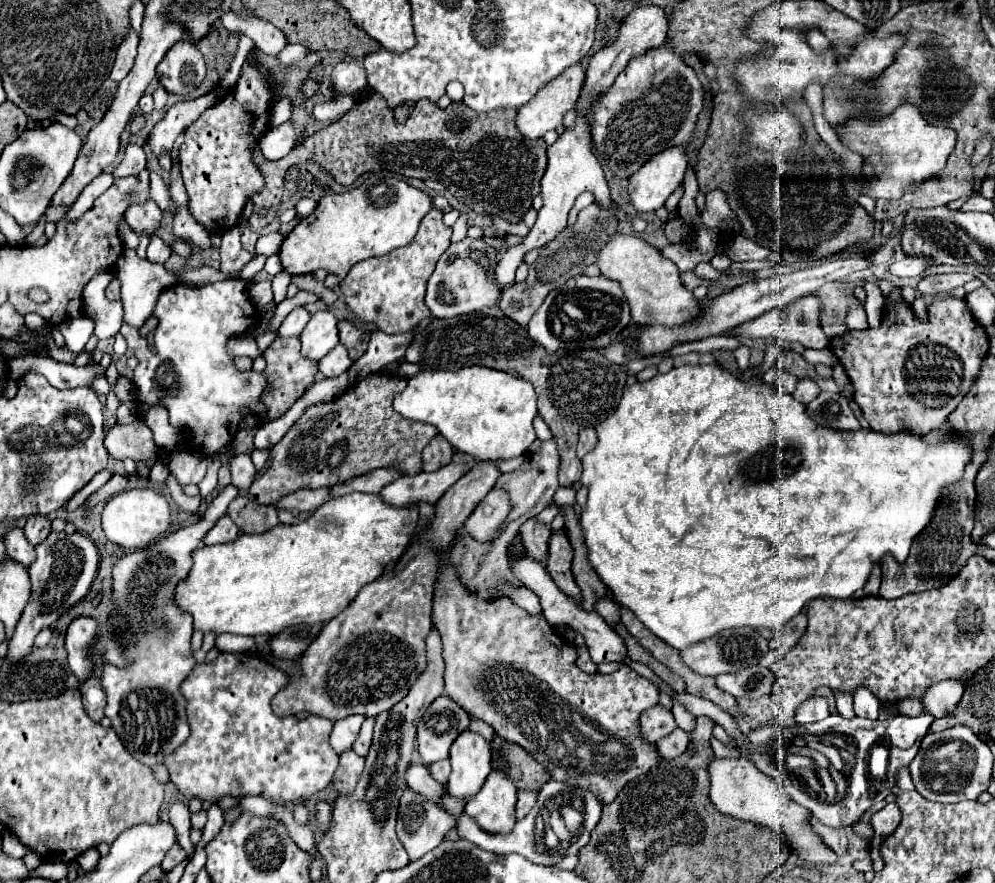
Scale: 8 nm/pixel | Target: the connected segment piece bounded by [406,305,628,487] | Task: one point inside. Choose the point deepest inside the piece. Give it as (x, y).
(576, 389)

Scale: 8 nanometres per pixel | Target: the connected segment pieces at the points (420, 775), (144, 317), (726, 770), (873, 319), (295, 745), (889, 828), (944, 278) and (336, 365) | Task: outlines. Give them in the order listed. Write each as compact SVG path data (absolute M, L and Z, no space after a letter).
M408 765L408 771L406 771L406 783L412 791L418 791L420 795L424 795L426 799L438 803L440 797L444 795L444 785L436 783L432 779L432 775L428 773L428 769L424 765Z
M124 249L116 271L112 271L116 279L120 279L122 283L122 303L124 303L124 323L140 329L150 317L152 317L152 307L156 307L156 299L160 297L160 291L164 291L166 287L172 287L178 283L176 273L168 271L164 265L160 263L150 263L146 259L140 259L136 255L136 251L132 249Z
M712 757L708 763L710 773L710 799L716 805L716 809L724 815L742 819L742 821L754 821L760 825L766 825L774 831L780 831L788 837L792 849L796 855L800 855L808 863L834 863L836 855L818 839L808 825L808 811L800 805L796 805L792 799L788 799L780 787L768 775L752 767L752 763L746 757Z
M866 281L864 289L866 289L864 309L866 309L866 315L868 315L868 325L876 327L876 325L880 325L880 311L882 311L882 305L884 305L884 297L882 297L878 285L872 283L872 281Z
M220 653L210 665L194 667L190 671L180 685L186 699L190 737L172 755L168 755L168 759L164 759L170 781L186 799L218 801L224 795L260 795L276 805L288 805L308 799L332 783L332 775L340 759L328 743L334 723L320 715L308 715L308 719L298 719L296 715L274 715L270 701L286 685L288 675L284 671L272 667L268 661L248 657L244 653Z
M886 803L880 811L876 811L872 815L872 827L874 827L874 835L876 839L884 839L888 835L892 835L892 831L896 831L896 827L900 825L900 807L896 803Z
M936 273L936 275L926 275L918 283L918 291L924 293L924 295L936 295L936 293L960 287L966 281L970 281L972 277L974 275L970 275L970 273Z
M336 345L328 355L318 361L318 369L324 377L338 377L340 373L348 371L352 359L348 357L348 349L344 345Z

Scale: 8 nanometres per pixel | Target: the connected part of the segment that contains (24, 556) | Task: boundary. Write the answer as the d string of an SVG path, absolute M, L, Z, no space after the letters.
M12 529L10 533L4 535L4 543L6 543L6 549L8 549L8 555L18 561L20 565L28 567L32 563L32 559L36 559L36 551L34 551L34 545L28 543L26 535L22 529Z

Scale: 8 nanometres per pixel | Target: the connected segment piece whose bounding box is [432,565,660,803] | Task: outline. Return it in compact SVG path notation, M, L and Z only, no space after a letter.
M442 565L440 569L440 575L438 575L438 585L436 585L436 597L434 597L434 611L432 611L432 621L434 621L434 627L440 631L442 635L442 643L444 643L444 659L446 659L446 673L444 673L444 681L446 681L446 693L456 699L458 705L462 705L470 717L474 719L480 719L488 725L494 727L496 735L506 739L506 741L512 741L520 747L524 747L540 765L544 765L546 769L552 767L552 779L554 781L564 781L564 783L570 783L574 787L580 787L580 789L588 789L592 791L602 803L612 803L614 797L618 795L618 791L634 777L650 771L652 765L658 765L660 763L660 755L656 751L656 745L654 743L644 743L642 735L640 735L640 713L646 711L648 707L656 705L658 701L658 687L648 681L646 677L640 677L634 669L630 669L628 665L620 667L618 671L610 673L610 675L602 675L602 673L594 673L594 675L588 675L584 671L580 671L576 667L576 651L572 645L564 643L564 639L552 629L552 625L544 619L544 615L530 615L526 613L524 609L516 607L508 597L500 597L500 599L476 599L476 597L470 597L468 591L464 591L464 587L460 587L462 583L456 579L456 571L452 567L446 567Z

